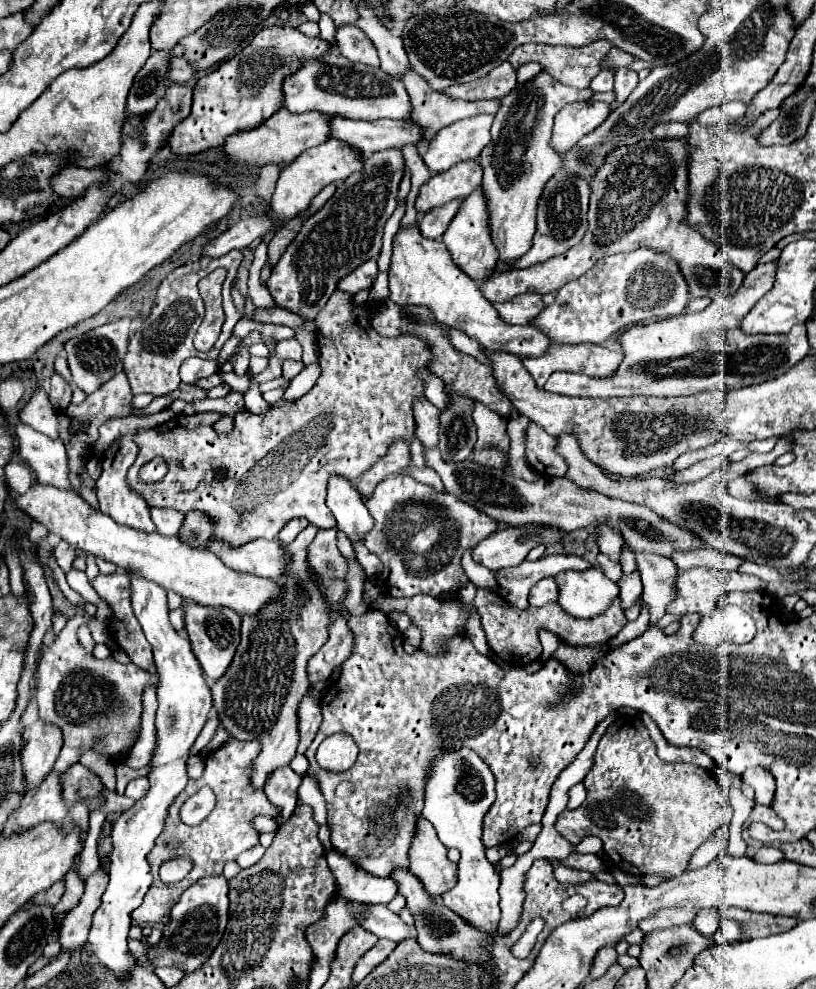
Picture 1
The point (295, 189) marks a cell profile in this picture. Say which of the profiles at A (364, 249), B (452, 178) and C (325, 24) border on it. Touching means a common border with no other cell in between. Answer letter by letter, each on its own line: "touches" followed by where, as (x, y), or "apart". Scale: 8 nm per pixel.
A: touches (354, 173)
B: apart
C: apart

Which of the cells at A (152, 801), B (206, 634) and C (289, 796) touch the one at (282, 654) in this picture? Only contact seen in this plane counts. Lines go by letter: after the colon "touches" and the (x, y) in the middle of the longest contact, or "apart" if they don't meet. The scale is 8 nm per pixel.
A: touches (211, 697)
B: touches (234, 653)
C: touches (271, 772)

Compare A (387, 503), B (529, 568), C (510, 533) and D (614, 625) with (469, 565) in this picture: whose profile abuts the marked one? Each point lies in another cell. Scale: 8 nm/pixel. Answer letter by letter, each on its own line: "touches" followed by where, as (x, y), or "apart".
A: touches (461, 563)
B: touches (496, 580)
C: touches (479, 563)
D: touches (488, 588)

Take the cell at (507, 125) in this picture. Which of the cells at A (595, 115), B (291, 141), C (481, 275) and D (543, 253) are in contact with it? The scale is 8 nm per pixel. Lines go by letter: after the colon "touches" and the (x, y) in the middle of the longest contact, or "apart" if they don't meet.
A: touches (554, 121)
B: apart
C: touches (488, 224)
D: touches (535, 219)

